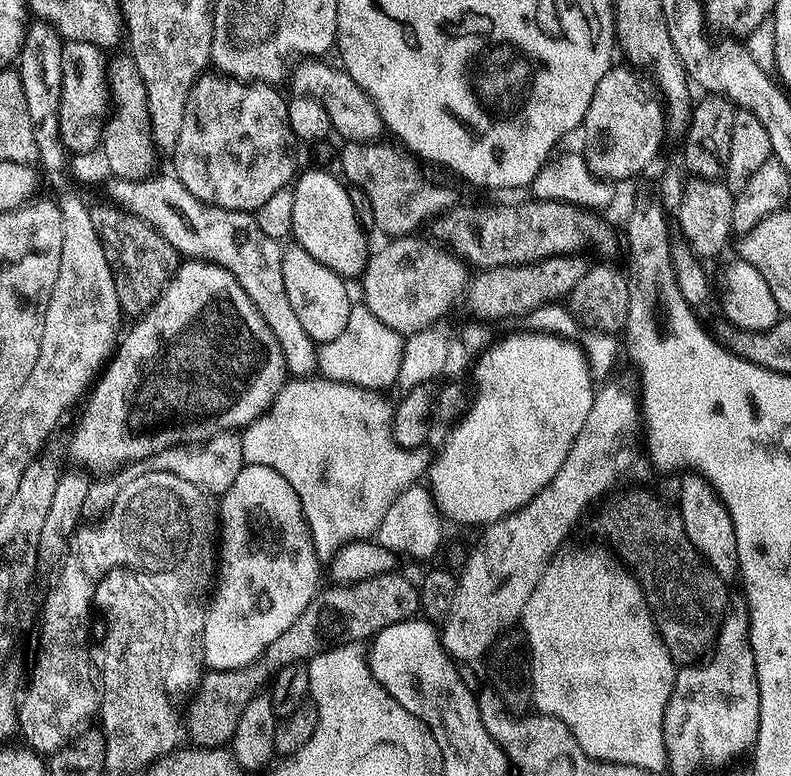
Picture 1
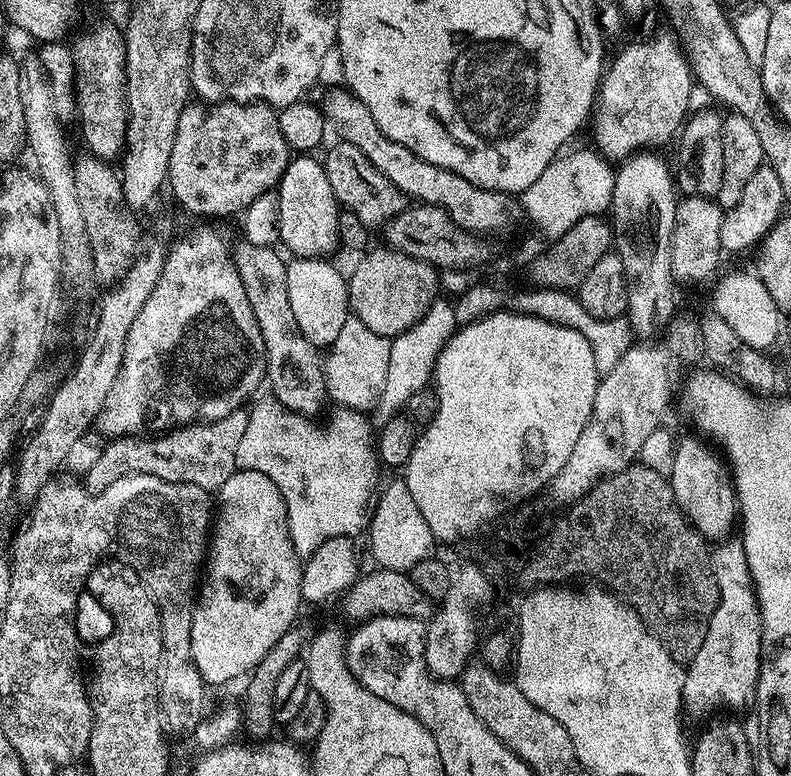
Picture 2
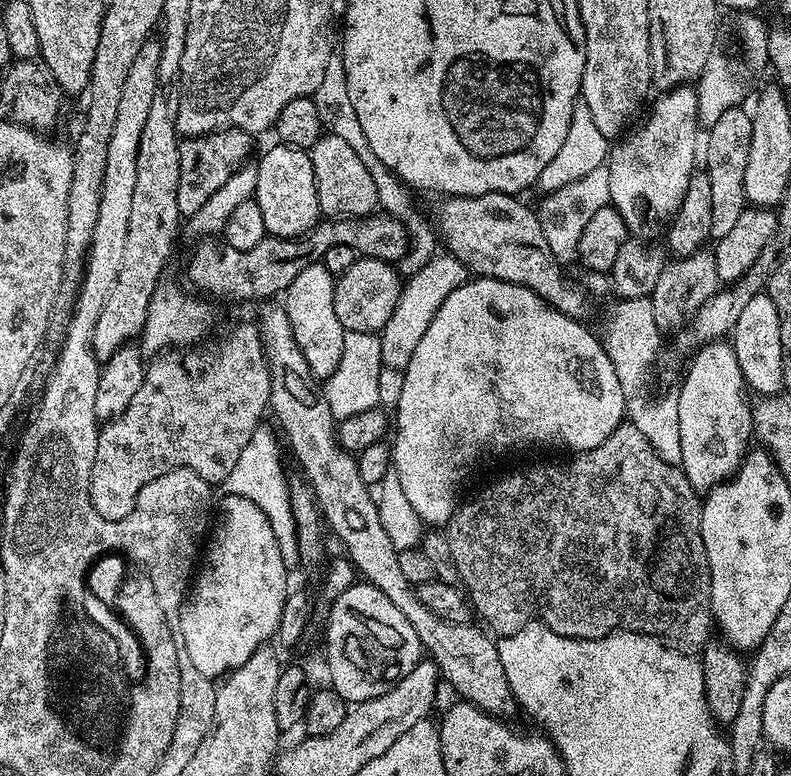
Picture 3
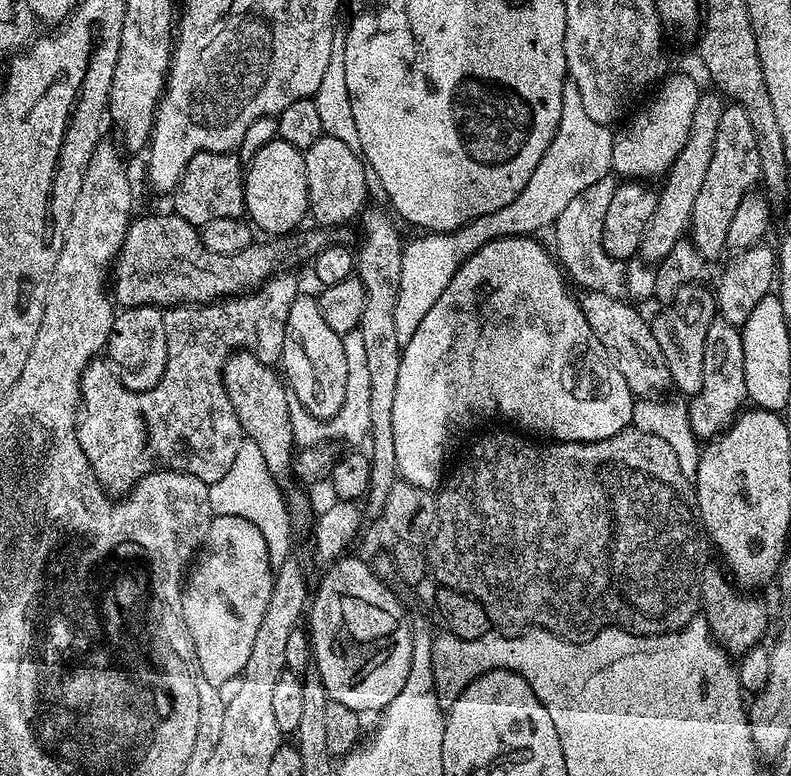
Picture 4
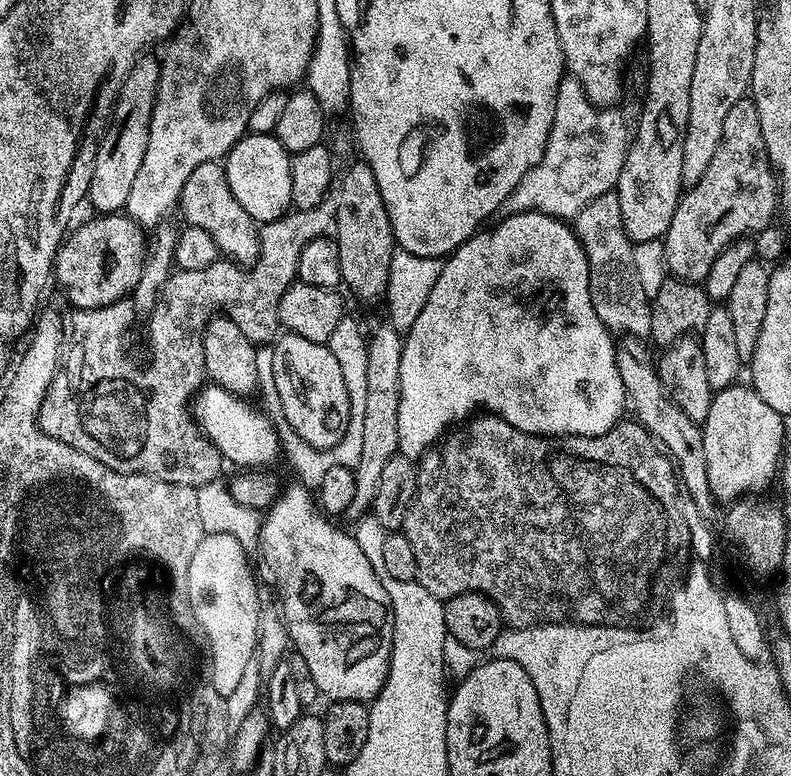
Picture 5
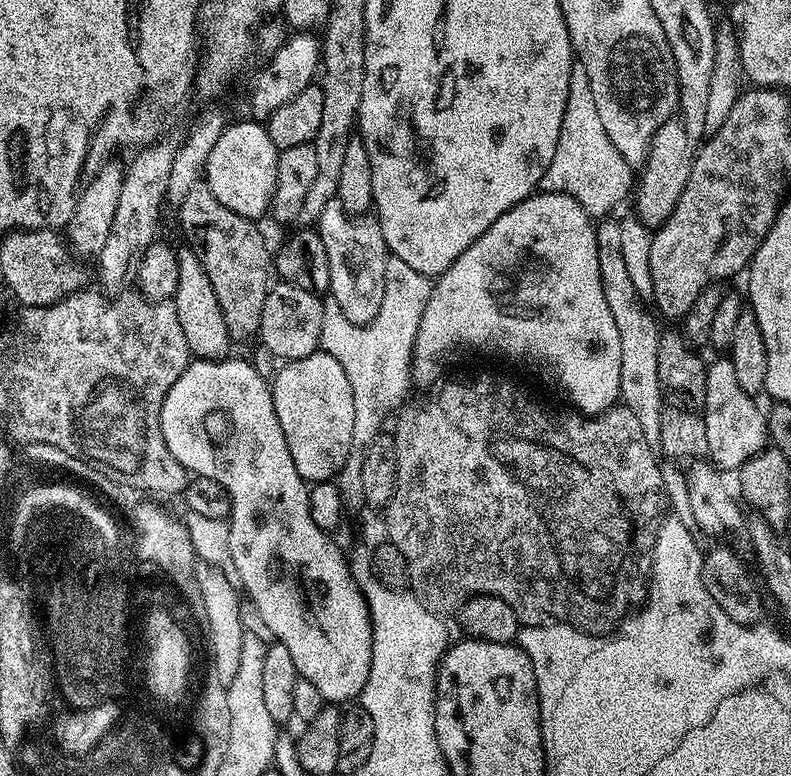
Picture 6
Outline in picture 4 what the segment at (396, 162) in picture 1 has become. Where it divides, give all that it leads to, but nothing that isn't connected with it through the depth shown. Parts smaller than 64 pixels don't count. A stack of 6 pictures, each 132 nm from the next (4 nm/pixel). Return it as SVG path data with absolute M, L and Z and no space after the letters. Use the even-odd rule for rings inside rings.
M320 136L314 146L303 149L306 162L306 190L308 191L308 216L317 225L329 230L335 224L344 224L347 220L355 221L369 201L367 182L370 179L360 153L349 148L338 138Z

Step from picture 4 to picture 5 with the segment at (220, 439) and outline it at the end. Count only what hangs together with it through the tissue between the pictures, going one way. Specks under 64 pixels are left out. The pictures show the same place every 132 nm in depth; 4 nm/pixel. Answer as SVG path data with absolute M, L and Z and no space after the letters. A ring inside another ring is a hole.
M325 198L310 210L289 210L282 218L259 225L260 256L249 268L234 264L227 258L218 258L202 270L173 271L147 317L148 364L135 364L128 357L128 331L132 328L132 319L138 316L131 299L115 300L113 304L101 308L73 311L73 316L66 320L66 347L56 369L56 377L40 407L38 423L41 430L58 442L74 446L74 450L82 450L82 454L94 458L97 465L105 464L112 474L146 474L162 482L174 482L178 486L194 489L203 484L217 483L221 479L220 451L200 431L200 425L192 419L190 411L196 393L206 384L202 354L204 325L213 314L223 314L232 319L234 326L238 326L238 330L242 330L252 344L267 345L280 328L278 302L290 285L297 283L298 254L302 254L302 246L314 238L331 233L335 223L335 203Z

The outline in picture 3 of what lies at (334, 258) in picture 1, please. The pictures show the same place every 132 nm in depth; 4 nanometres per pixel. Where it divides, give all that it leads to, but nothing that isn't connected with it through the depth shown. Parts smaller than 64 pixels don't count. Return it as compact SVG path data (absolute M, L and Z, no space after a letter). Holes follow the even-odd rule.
M279 142L273 145L256 164L258 186L254 198L258 202L258 210L262 210L269 236L301 236L321 219L312 157L302 148L291 148L289 144Z

